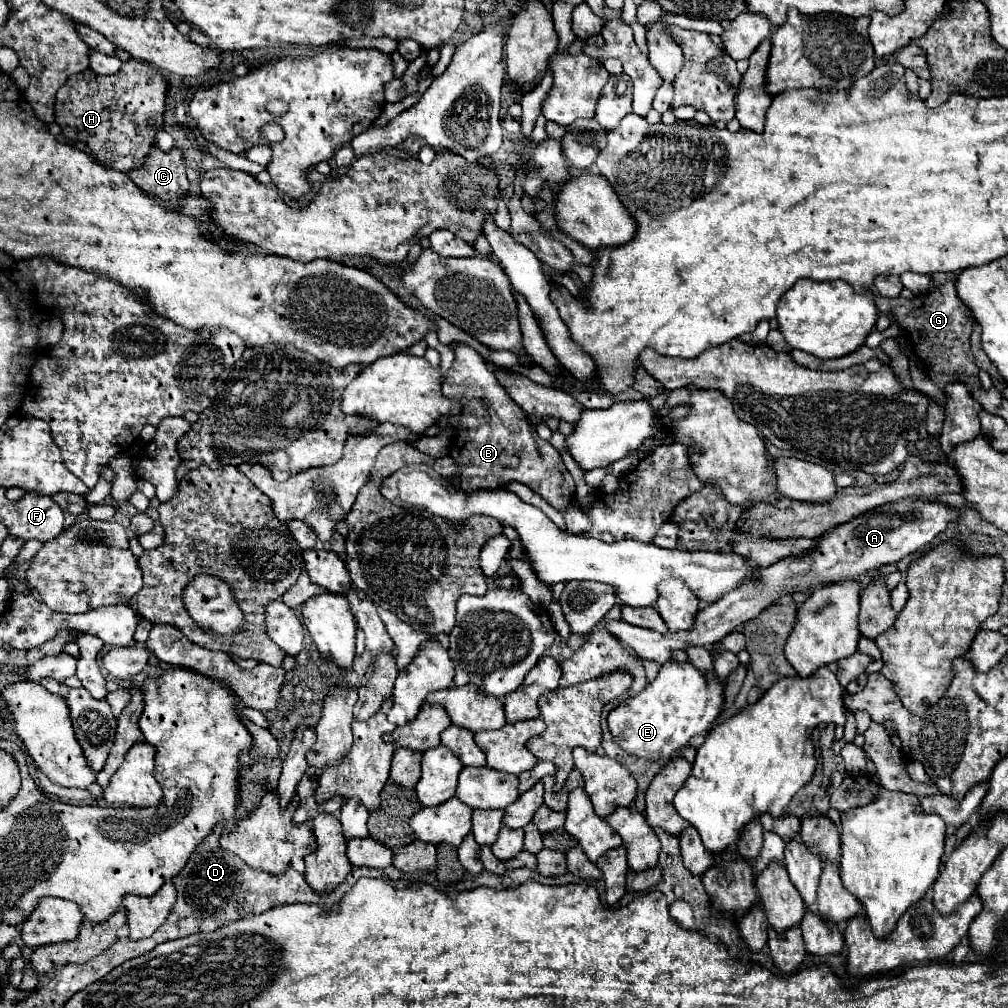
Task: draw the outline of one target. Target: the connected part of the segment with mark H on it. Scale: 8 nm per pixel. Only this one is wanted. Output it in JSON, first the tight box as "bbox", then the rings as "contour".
{"bbox":[56,59,168,173],"contour":[[[130,59],[122,63],[120,71],[114,75],[98,75],[92,69],[80,71],[58,89],[56,95],[56,123],[62,127],[62,135],[68,141],[84,141],[96,159],[116,171],[128,173],[130,169],[140,169],[156,143],[156,133],[164,127],[168,79],[158,69],[148,67],[142,61]]]}

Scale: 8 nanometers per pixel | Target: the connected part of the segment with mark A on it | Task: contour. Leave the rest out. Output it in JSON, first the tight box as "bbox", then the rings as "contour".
{"bbox":[606,499,958,663],"contour":[[[902,499],[894,503],[886,503],[870,513],[864,513],[862,517],[856,517],[854,521],[848,521],[846,525],[838,525],[826,537],[818,539],[818,547],[814,553],[808,553],[806,557],[788,557],[788,561],[778,561],[778,565],[770,565],[766,569],[758,569],[756,577],[742,585],[740,589],[734,589],[720,597],[716,603],[710,603],[700,609],[696,615],[696,621],[690,631],[682,633],[656,633],[650,629],[634,627],[626,621],[608,621],[606,631],[614,635],[622,645],[632,647],[632,651],[642,657],[656,663],[664,663],[672,657],[672,651],[684,649],[688,645],[714,645],[722,637],[726,637],[730,631],[734,631],[740,623],[750,621],[758,617],[766,607],[772,603],[778,603],[784,595],[794,593],[806,593],[812,587],[830,585],[830,583],[842,583],[848,579],[856,579],[864,573],[872,573],[880,569],[882,565],[896,563],[902,557],[916,553],[924,545],[928,545],[938,533],[942,533],[948,523],[958,519],[958,511],[950,509],[948,505],[928,501],[928,499]]]}

